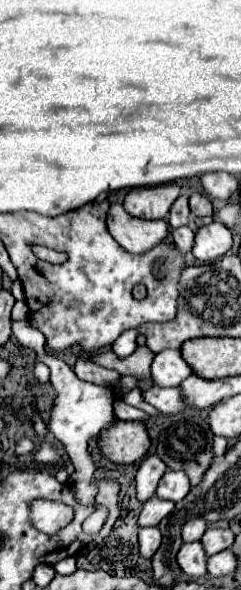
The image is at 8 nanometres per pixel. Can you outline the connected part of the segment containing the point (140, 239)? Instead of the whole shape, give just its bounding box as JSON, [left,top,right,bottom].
[107,203,169,253]

